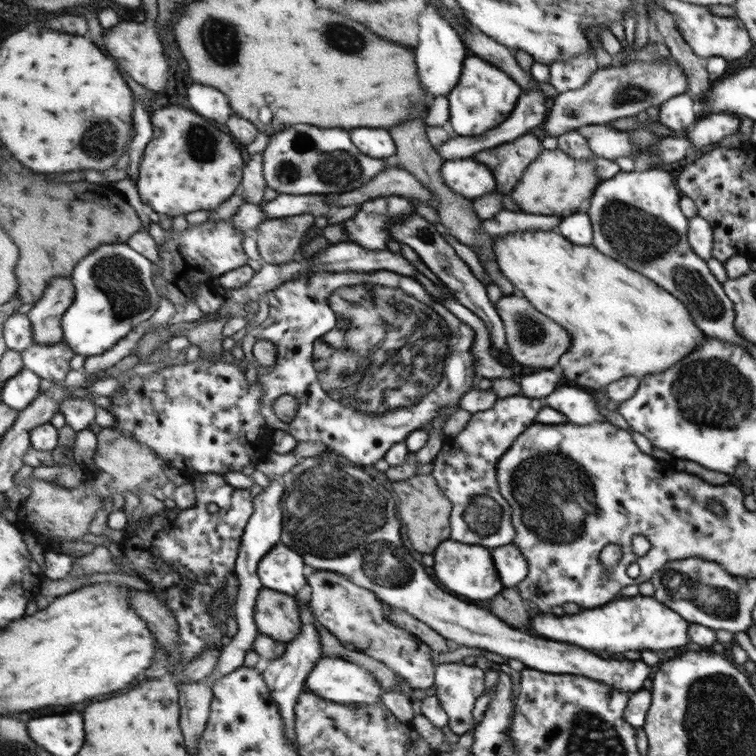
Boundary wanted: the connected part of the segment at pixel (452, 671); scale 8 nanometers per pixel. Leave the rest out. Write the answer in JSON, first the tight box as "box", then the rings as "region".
{"box":[435,663,483,735],"region":[[[441,663],[435,667],[435,696],[448,716],[446,725],[455,735],[473,727],[471,708],[483,690],[483,670],[474,665]]]}

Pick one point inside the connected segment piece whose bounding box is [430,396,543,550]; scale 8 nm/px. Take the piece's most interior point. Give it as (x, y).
(465, 466)

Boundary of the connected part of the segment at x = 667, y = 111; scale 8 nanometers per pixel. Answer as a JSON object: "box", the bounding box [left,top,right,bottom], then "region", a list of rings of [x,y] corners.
{"box":[657,93,697,133],"region":[[[687,93],[671,96],[659,105],[657,121],[675,133],[688,130],[697,121],[696,105]]]}

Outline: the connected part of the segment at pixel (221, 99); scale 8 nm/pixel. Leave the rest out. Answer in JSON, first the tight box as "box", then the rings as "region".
{"box":[185,84,231,125],"region":[[[191,84],[185,92],[185,98],[193,112],[201,114],[203,118],[210,121],[217,122],[218,125],[223,125],[231,114],[227,98],[221,92],[217,92],[215,88]]]}

